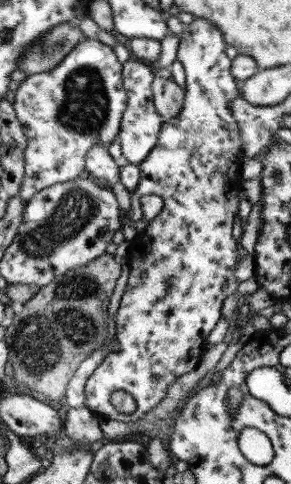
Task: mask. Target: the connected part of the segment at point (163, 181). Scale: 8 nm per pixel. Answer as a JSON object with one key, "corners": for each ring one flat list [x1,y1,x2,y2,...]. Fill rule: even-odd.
{"corners":[[195,18,192,22,185,25,184,30,179,34,175,60,182,64,185,74,182,107,174,119,166,120,166,123,163,124,157,135,156,145,148,152,144,161,138,165,140,181,138,182,138,187,131,193,129,198,130,208,128,208,128,212,125,213,125,218,136,221,140,226,139,233,129,243,132,249,125,257,130,270,115,315,114,339,116,340,116,348,110,350,110,352,102,358,102,362,97,364,94,372,86,378,84,384,84,406,98,417,104,416,117,421,134,423,142,419,148,410,154,408,165,396,168,386,170,386,178,376,182,376,182,374,186,374,186,372,190,372,190,370,196,368,206,349,206,338,221,317,220,306,222,306,222,301,226,296,234,294,236,286,238,286,238,282,234,276,234,267,236,266,235,260,237,259,237,254,240,252,240,247,238,240,232,238,230,231,232,224,234,224,234,215,237,214,238,192,240,192,240,188,242,188,241,184,243,181,240,180,240,164,243,162,243,155,241,152,238,128,234,118,231,116,231,110,229,110,228,104,230,104,230,100,235,100,239,97,239,82,230,74,231,60,224,53,224,45,222,33,220,33,216,27,212,26,212,23,210,23,208,19,204,18],[150,194,154,194,154,196,158,196,158,198,162,200,162,208,152,220,143,221,138,198,140,198,140,196,149,196],[118,390,128,393,134,399,135,409,133,412,129,414,118,413,118,411,110,405,110,394]]}

